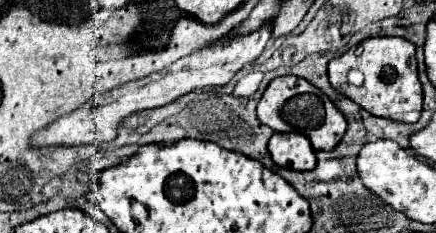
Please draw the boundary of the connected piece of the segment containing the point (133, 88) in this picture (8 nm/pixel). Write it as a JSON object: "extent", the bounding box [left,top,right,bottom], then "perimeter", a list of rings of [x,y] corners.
{"extent":[32,20,272,146],"perimeter":[[[272,20],[264,22],[258,30],[250,34],[236,34],[230,40],[212,42],[204,48],[194,50],[192,54],[180,58],[178,62],[170,64],[168,68],[150,74],[146,78],[140,78],[136,82],[128,82],[108,94],[102,94],[98,98],[90,98],[84,106],[74,110],[68,116],[62,116],[60,120],[52,122],[50,126],[38,130],[32,138],[34,146],[74,146],[74,144],[96,144],[96,142],[110,142],[116,138],[116,128],[120,120],[132,112],[158,108],[164,104],[174,102],[176,98],[204,86],[224,86],[228,84],[236,72],[240,72],[246,66],[252,66],[256,58],[264,52],[266,44],[272,36]]]}

